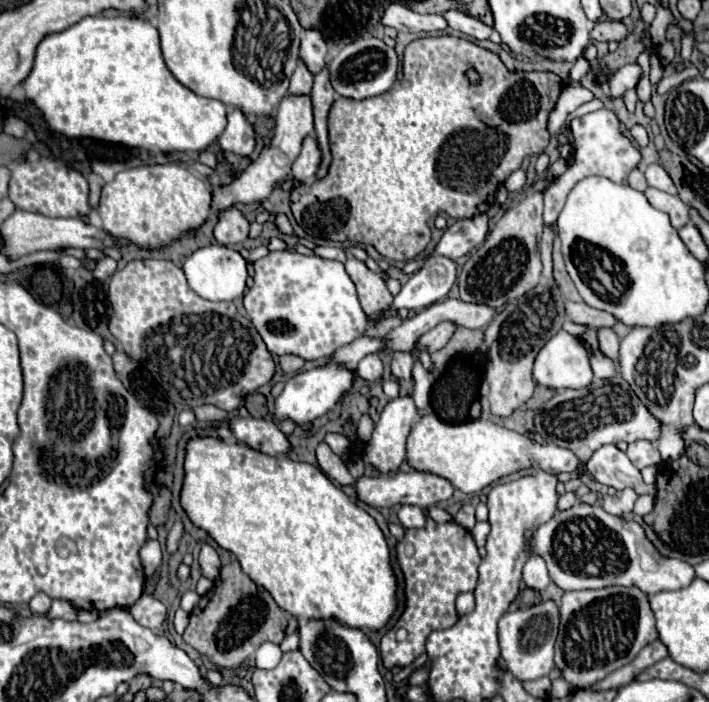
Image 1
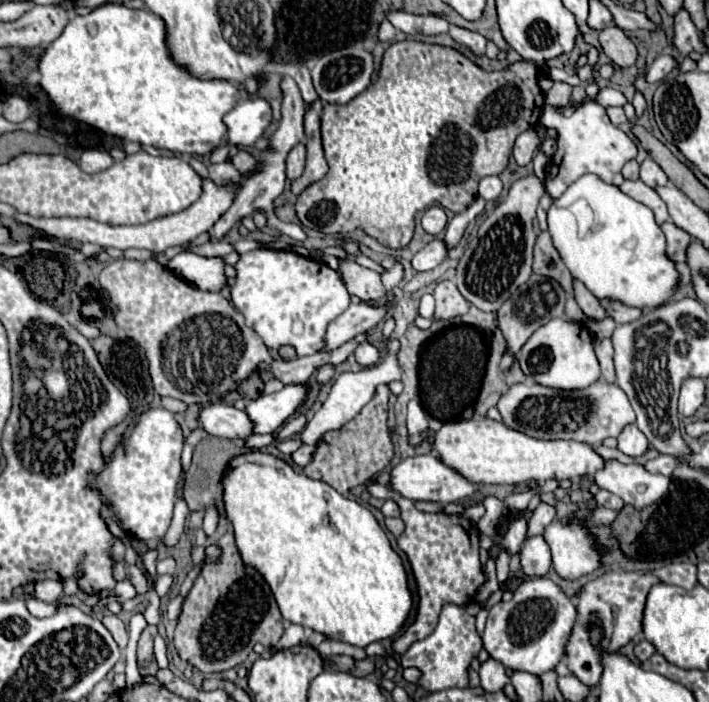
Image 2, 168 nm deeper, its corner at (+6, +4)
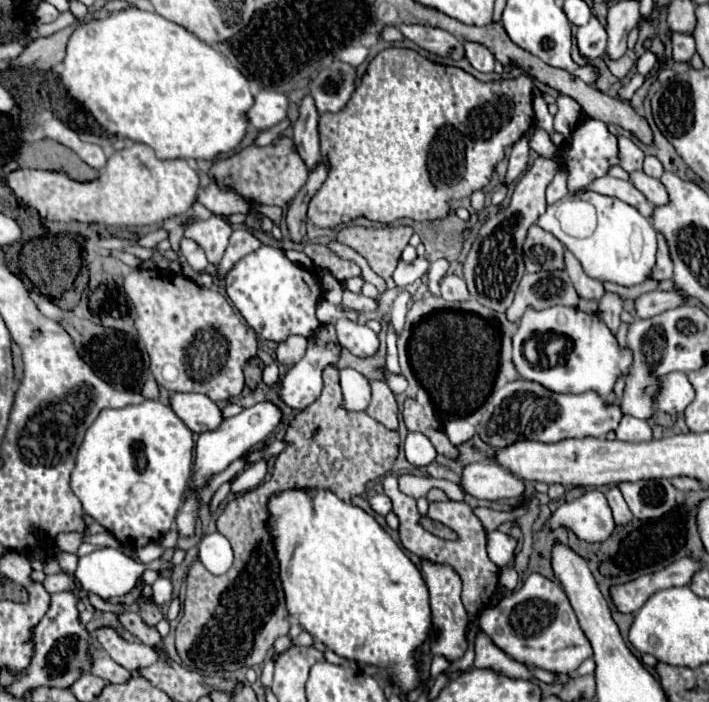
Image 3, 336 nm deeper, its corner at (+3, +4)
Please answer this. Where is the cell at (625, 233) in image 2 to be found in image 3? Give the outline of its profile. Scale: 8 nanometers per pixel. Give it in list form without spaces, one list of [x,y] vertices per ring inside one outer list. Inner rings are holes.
[[[584,190],[548,206],[538,226],[556,236],[594,280],[630,288],[646,282],[656,266],[656,230],[648,218],[620,198]]]

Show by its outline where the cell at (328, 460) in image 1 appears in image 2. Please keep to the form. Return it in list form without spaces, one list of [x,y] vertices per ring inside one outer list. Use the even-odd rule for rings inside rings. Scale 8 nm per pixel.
[[[377,482],[369,486],[369,494],[379,494],[379,498],[393,498],[399,504],[401,518],[405,522],[405,532],[397,538],[397,544],[411,562],[413,576],[415,576],[419,596],[421,596],[417,618],[415,618],[413,626],[409,626],[393,642],[393,650],[397,654],[403,654],[413,642],[423,640],[433,632],[443,604],[453,602],[457,606],[465,606],[465,604],[473,602],[479,586],[485,582],[485,572],[483,572],[481,558],[479,558],[479,530],[473,522],[469,522],[457,514],[419,512],[415,508],[413,500],[403,498],[399,492],[393,492],[393,488],[381,486]]]

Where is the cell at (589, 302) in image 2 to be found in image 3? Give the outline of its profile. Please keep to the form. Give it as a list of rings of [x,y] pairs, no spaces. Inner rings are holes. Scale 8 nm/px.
[[[568,250],[564,254],[564,258],[566,258],[566,272],[568,272],[578,296],[584,300],[596,300],[598,302],[606,294],[604,286],[598,280],[592,280],[590,276],[586,276],[584,270],[580,268],[580,262]]]

